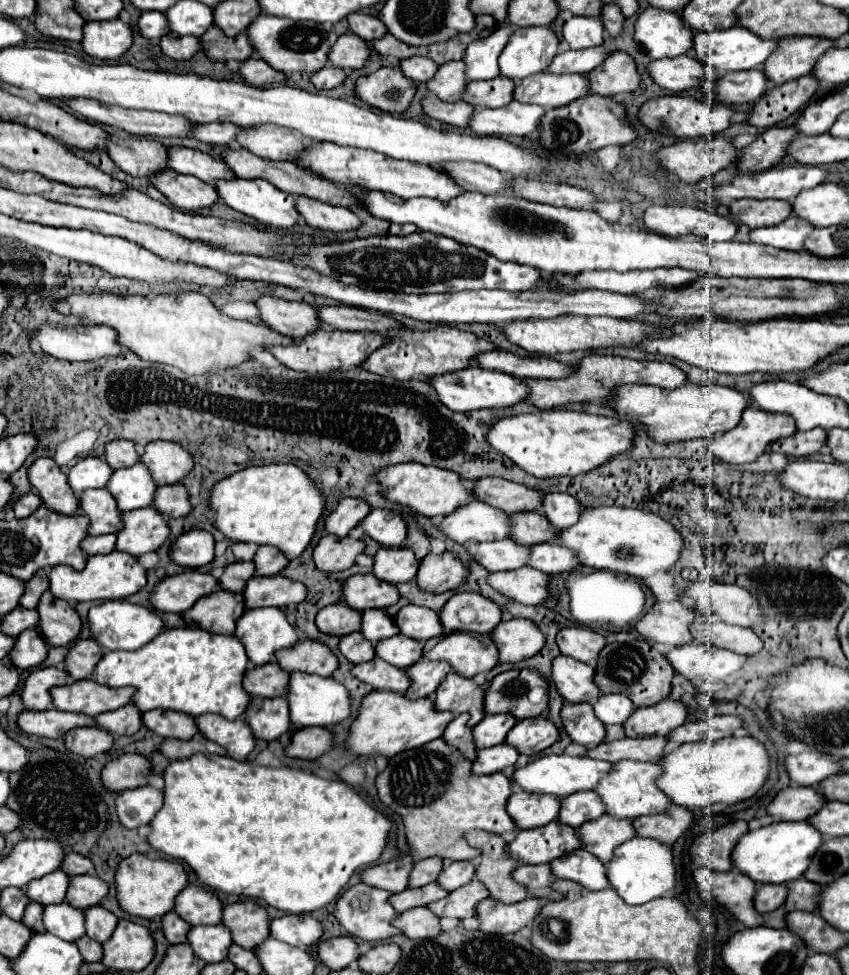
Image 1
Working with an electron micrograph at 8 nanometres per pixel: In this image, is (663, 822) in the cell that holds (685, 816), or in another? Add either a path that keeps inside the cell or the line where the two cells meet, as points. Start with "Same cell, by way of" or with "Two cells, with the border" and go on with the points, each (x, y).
Same cell, by way of (669, 827)

